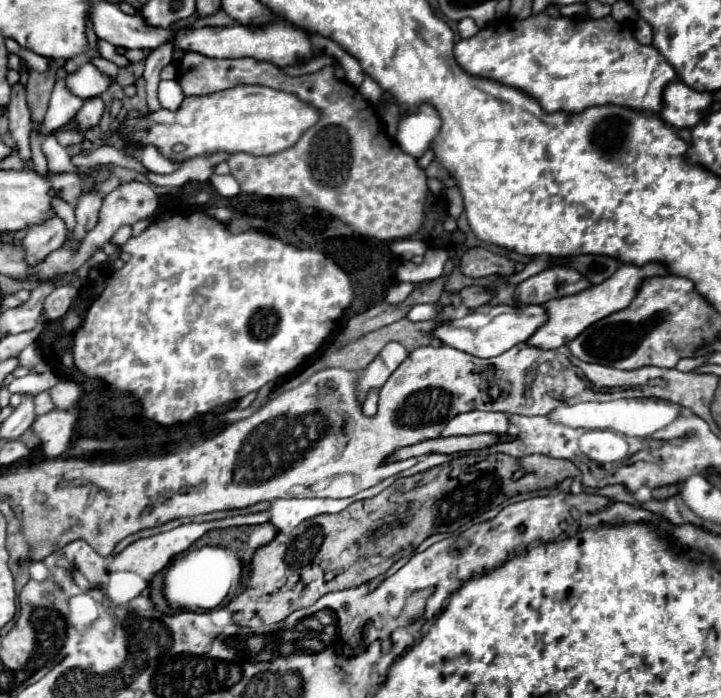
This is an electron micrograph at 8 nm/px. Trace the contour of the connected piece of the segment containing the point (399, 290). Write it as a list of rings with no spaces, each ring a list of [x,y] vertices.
[[[396,283],[392,289],[388,289],[388,297],[386,301],[396,305],[396,303],[402,303],[416,287],[420,287],[420,283]]]

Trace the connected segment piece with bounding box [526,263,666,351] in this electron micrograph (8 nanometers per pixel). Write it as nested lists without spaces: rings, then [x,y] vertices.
[[[648,263],[644,267],[636,267],[636,265],[622,265],[610,279],[606,279],[600,285],[594,285],[586,291],[580,291],[576,295],[568,295],[568,297],[560,297],[560,299],[552,299],[542,303],[542,307],[548,313],[548,321],[538,327],[538,331],[526,341],[526,345],[536,347],[536,349],[558,349],[562,345],[566,345],[568,341],[572,341],[574,337],[578,337],[586,327],[590,327],[592,323],[600,321],[606,315],[612,315],[620,309],[626,309],[630,305],[630,301],[634,299],[640,283],[644,277],[652,277],[652,275],[666,275],[666,269],[660,263]]]

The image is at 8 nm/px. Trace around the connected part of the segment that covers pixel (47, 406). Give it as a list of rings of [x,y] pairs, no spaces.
[[[48,391],[38,393],[36,395],[36,415],[44,415],[48,411],[52,411],[52,399],[50,399]]]

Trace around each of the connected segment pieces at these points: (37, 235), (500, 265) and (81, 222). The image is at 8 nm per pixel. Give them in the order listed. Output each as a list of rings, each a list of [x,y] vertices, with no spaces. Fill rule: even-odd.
[[[54,217],[42,225],[34,225],[28,229],[26,237],[22,239],[22,245],[26,249],[26,259],[30,263],[38,263],[48,253],[62,247],[66,239],[68,239],[66,223],[60,217]]]
[[[484,247],[468,249],[460,259],[460,269],[468,277],[486,277],[492,273],[498,275],[514,275],[516,263],[508,257],[500,257],[496,253],[490,253]]]
[[[88,191],[80,197],[80,203],[76,205],[76,229],[72,233],[72,239],[80,241],[82,235],[86,235],[86,231],[90,231],[96,225],[100,205],[102,205],[102,197],[96,191]]]

